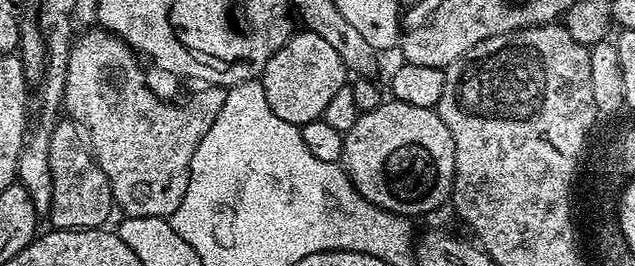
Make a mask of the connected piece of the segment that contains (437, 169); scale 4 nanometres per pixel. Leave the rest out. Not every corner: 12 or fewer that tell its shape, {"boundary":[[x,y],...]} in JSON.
{"boundary":[[389,98],[343,132],[366,201],[405,217],[449,202],[454,137]]}

